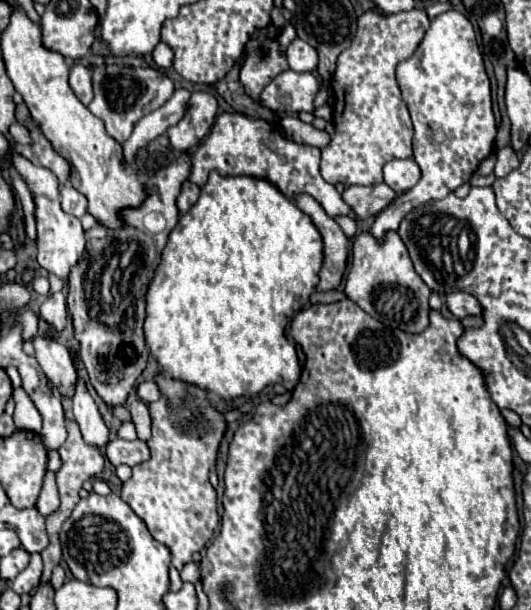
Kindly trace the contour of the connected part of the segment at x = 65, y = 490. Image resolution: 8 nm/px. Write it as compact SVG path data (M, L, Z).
M66 418L66 430L68 430L68 438L66 438L66 442L58 448L58 452L60 452L60 456L62 456L62 468L60 468L58 474L56 474L56 482L58 482L58 490L60 490L60 500L62 500L62 504L60 504L60 508L58 508L54 514L50 514L50 516L46 518L46 530L48 530L48 536L50 536L50 544L42 550L42 560L44 560L42 582L50 580L50 576L52 576L52 568L54 568L54 566L60 562L60 558L62 558L62 548L60 548L60 528L62 528L64 520L72 514L74 506L76 506L78 500L80 500L78 490L82 488L82 482L94 478L94 476L98 476L98 474L104 470L104 462L106 462L106 456L102 454L100 448L90 446L90 444L84 442L82 432L80 432L76 420Z

